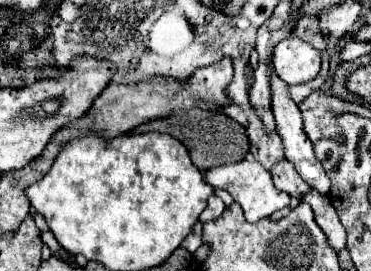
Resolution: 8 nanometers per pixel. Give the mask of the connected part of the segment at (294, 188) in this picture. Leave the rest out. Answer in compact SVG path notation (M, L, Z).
M280 159L272 169L272 181L274 185L278 185L278 189L282 189L284 193L300 199L302 193L306 193L306 189L310 185L306 185L306 181L302 181L302 177L298 175L298 171L294 169L294 165L288 159Z

